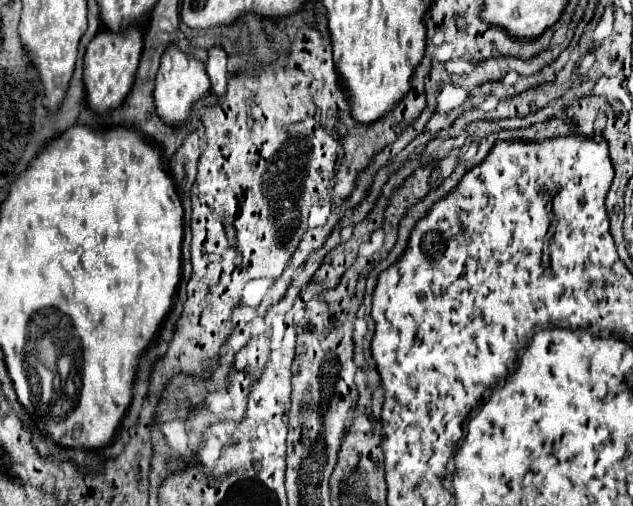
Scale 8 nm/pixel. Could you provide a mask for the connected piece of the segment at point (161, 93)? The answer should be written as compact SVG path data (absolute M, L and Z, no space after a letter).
M176 46L166 48L166 52L162 56L162 64L158 68L156 86L154 86L154 104L156 104L156 112L158 112L160 120L164 124L180 126L182 122L188 120L194 104L208 92L210 92L210 80L208 80L204 64L198 58L186 56Z

